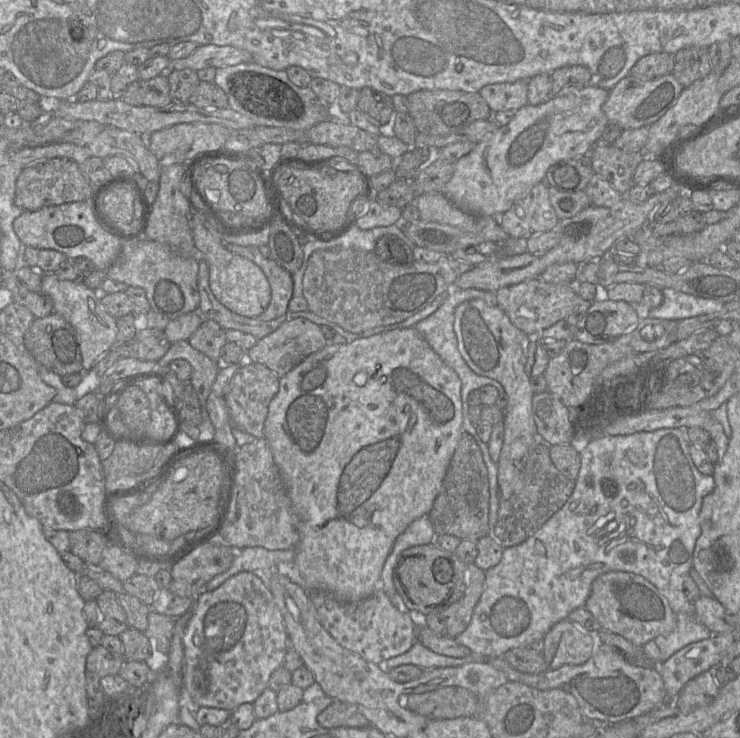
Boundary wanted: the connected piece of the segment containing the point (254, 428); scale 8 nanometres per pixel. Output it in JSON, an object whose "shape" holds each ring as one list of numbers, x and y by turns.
{"shape":[[263,364,241,366,228,385,227,405,232,426,256,438,264,437,264,423,269,404,279,390,279,377]]}

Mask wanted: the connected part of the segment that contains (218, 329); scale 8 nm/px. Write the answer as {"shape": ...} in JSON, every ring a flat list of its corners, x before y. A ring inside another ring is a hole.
{"shape":[[204,319,188,342,214,362,221,363,221,350,228,341,224,328,214,320]]}

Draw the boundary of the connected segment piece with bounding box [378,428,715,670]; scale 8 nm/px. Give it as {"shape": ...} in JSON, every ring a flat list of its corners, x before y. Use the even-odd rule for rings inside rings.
{"shape":[[661,428,651,432,636,432,631,435,601,435,592,439,587,447,580,452,580,470,577,479,575,480,573,492,566,503,531,537,518,545,505,548,503,550,503,555,500,562,496,566,485,571,484,590,474,608,471,621,467,628,454,638,457,643,468,647,471,650,471,654,462,658,454,658,435,653,429,648,423,646,418,641,415,641,407,652,379,663,378,665,380,668,383,670,385,666,387,670,392,670,404,664,417,665,425,670,451,666,462,666,473,661,485,661,485,659,489,658,503,657,504,653,510,649,529,647,532,642,538,639,544,639,545,634,556,623,568,618,568,615,571,611,584,606,587,598,589,597,593,581,599,575,610,571,624,571,638,574,650,581,667,599,670,608,673,610,676,616,677,625,676,628,670,633,657,636,654,639,655,644,660,650,661,662,667,661,674,653,683,647,711,637,712,632,698,620,694,604,687,599,682,588,683,577,692,569,695,544,701,534,699,513,702,507,702,502,704,497,710,494,715,488,713,475,704,475,700,473,692,461,688,450,690,442,686,435,686,429,688,428]]}

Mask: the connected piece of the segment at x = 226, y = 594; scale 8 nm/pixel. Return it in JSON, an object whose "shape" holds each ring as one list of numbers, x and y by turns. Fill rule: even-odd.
{"shape":[[240,572,213,591,202,591,193,600,193,614,183,636,183,689,195,707,230,712,244,703,254,703,268,687,271,674,283,665,289,646,283,616,274,596,253,572]]}

